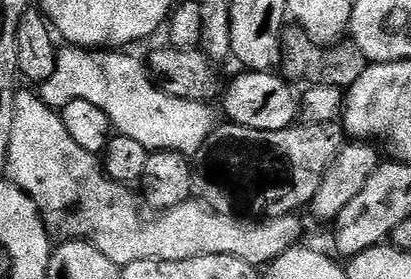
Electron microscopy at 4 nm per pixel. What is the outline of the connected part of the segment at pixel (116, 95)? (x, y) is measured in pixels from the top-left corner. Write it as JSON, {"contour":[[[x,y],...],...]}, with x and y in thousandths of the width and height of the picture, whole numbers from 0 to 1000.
{"contour":[[[161,168],[144,186],[136,254],[127,254],[127,283],[100,294],[97,344],[109,376],[124,391],[148,394],[185,355],[214,355],[263,412],[270,452],[294,487],[331,498],[358,541],[423,534],[431,548],[472,556],[499,520],[501,502],[526,459],[521,405],[509,373],[457,355],[428,355],[392,319],[367,276],[363,244],[345,233],[316,194],[316,183],[251,183],[246,176],[204,176],[197,168]]]}

